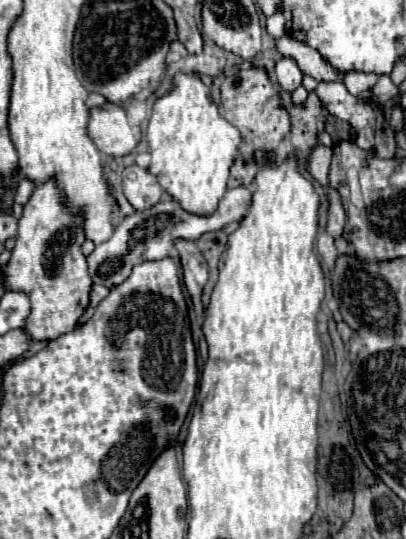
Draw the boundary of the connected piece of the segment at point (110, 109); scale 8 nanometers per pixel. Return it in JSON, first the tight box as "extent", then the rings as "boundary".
{"extent":[88,102,140,158],"boundary":[[[106,102],[104,106],[90,110],[88,136],[102,154],[118,158],[128,156],[138,146],[140,126],[128,122],[122,106]]]}

